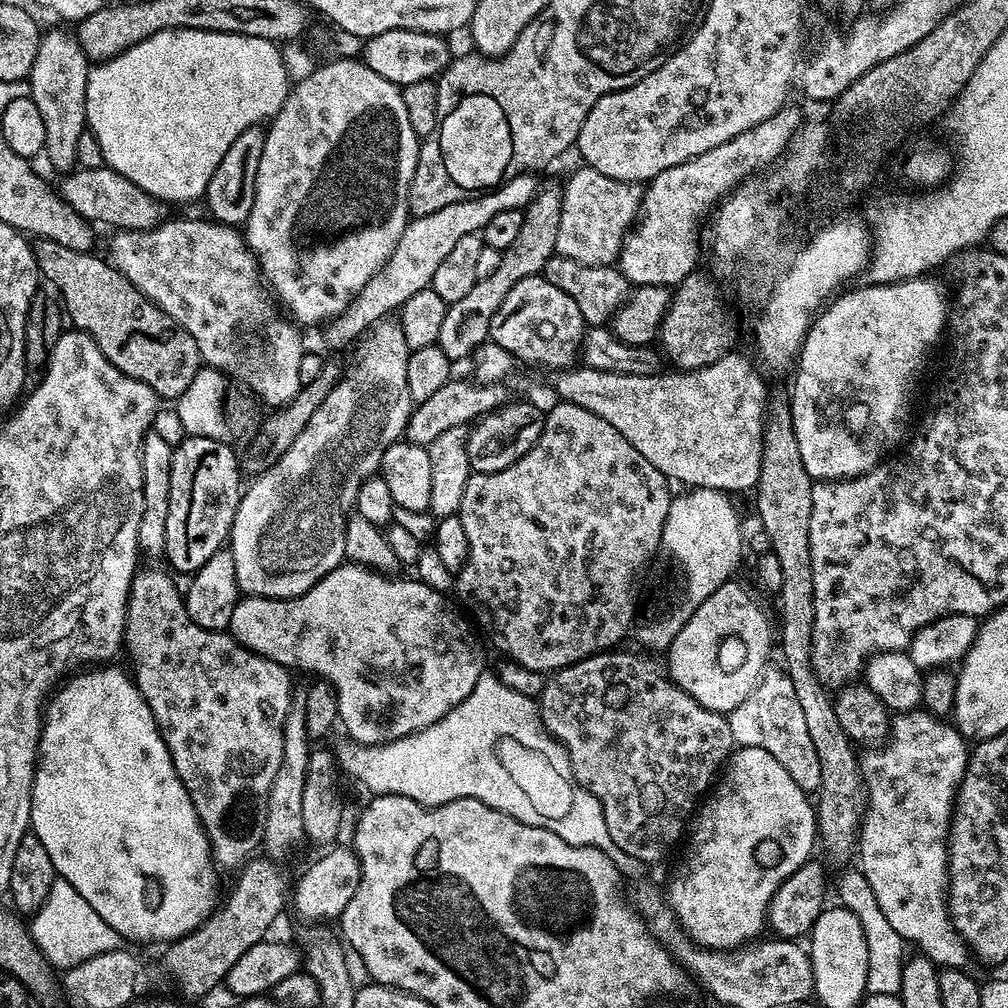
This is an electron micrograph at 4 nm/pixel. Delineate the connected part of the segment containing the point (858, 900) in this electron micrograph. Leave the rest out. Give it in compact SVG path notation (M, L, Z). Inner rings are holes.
M853 870L844 872L840 876L840 885L835 885L834 892L840 895L839 903L850 910L855 918L861 922L862 931L866 936L866 949L869 954L869 969L867 971L866 986L869 993L890 992L899 993L902 986L902 972L905 964L904 948L906 941L894 926L890 926L890 921L886 914L882 914L882 909L878 906L878 898L874 898L874 890L866 882L863 872Z

